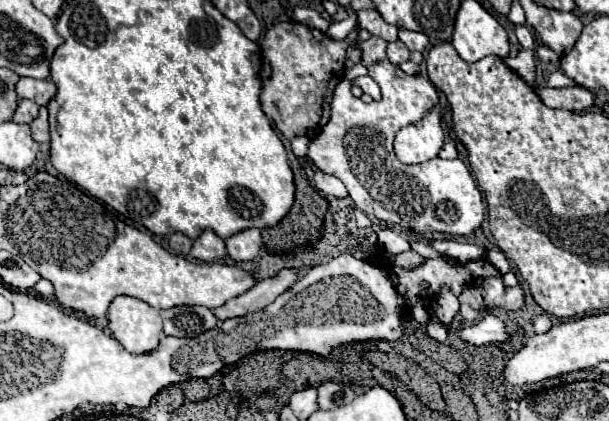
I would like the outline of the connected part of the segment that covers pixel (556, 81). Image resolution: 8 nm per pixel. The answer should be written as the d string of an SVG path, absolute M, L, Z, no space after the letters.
M555 71L555 73L551 73L547 85L549 87L571 87L571 85L575 85L575 81L569 79L567 75L563 75L561 71Z

